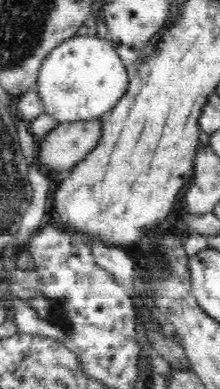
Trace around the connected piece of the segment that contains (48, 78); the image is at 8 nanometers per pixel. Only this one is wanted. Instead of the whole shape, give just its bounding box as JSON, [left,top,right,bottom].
[35,36,132,123]

